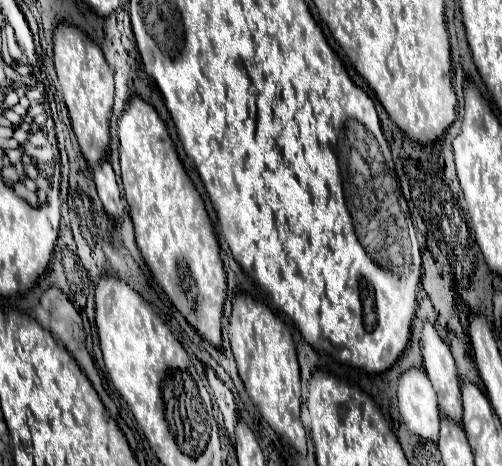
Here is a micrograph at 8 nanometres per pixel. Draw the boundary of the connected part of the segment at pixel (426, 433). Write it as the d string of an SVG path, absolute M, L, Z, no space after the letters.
M410 368L398 378L398 410L412 434L426 440L438 438L440 410L436 392L422 368Z

